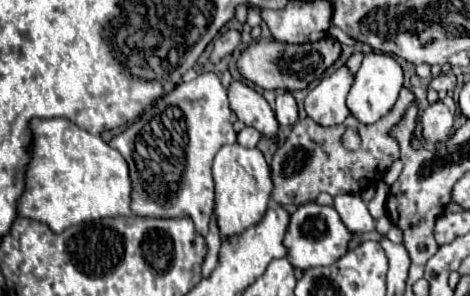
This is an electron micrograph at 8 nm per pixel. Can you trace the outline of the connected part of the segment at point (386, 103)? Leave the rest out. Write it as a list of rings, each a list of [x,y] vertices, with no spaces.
[[[367,54],[363,58],[363,64],[361,64],[361,68],[355,76],[355,82],[351,86],[351,92],[347,96],[347,108],[349,108],[351,116],[355,116],[361,124],[375,124],[385,114],[389,114],[389,110],[393,108],[393,104],[399,96],[401,86],[403,86],[403,70],[391,56]]]

